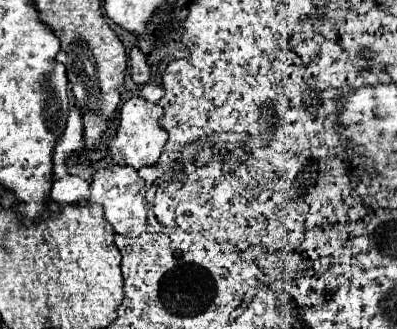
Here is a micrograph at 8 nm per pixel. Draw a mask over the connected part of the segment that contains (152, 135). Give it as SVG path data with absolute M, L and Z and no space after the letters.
M133 97L121 105L119 129L117 129L117 135L109 143L109 151L119 165L129 165L133 169L141 169L145 165L159 163L159 157L167 143L167 131L161 129L161 125L159 125L161 115L163 115L163 109L159 105L139 99L139 97Z

